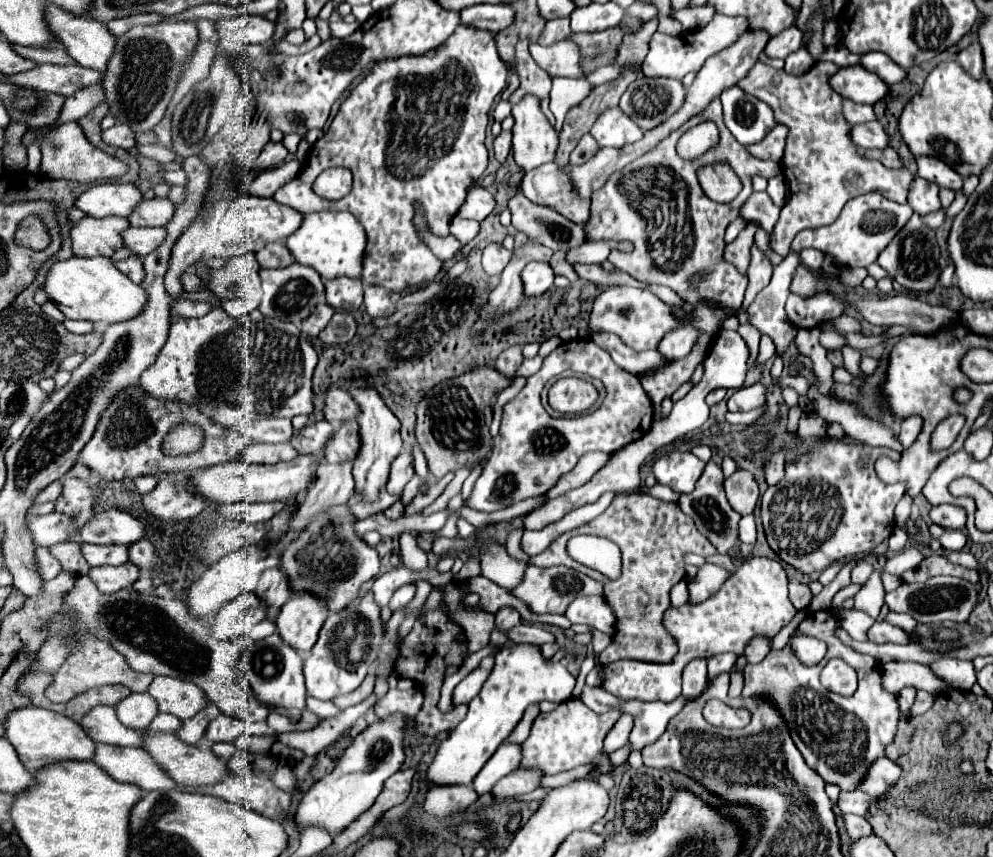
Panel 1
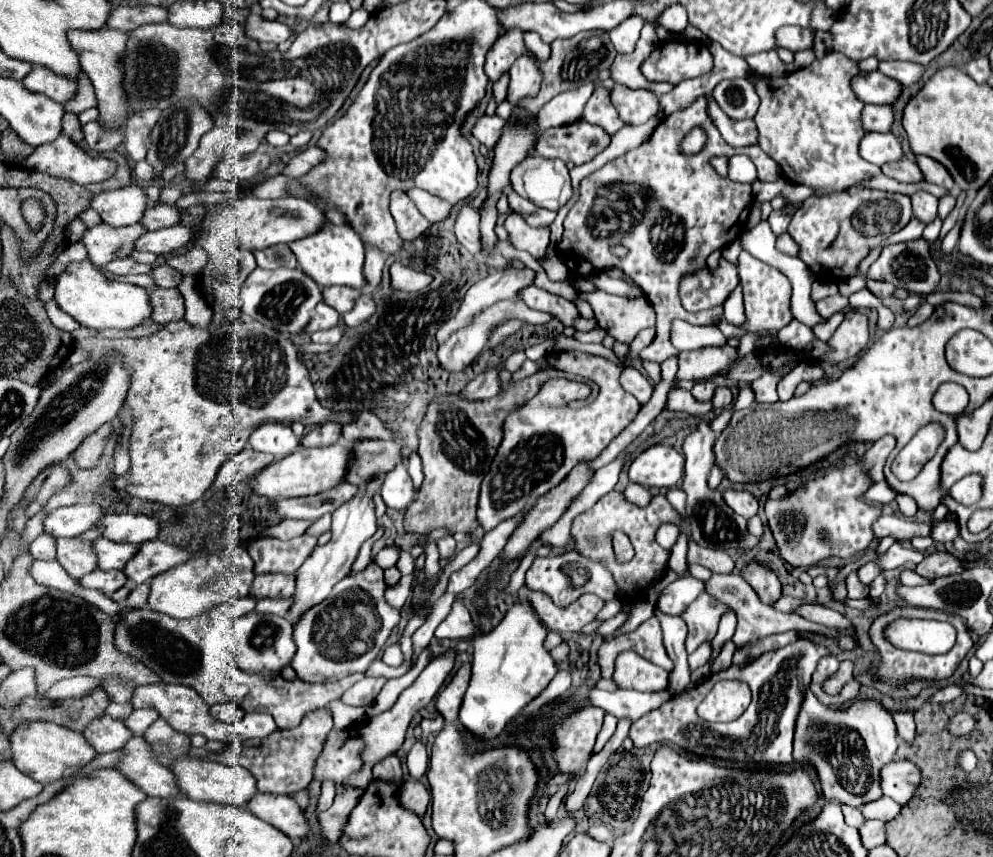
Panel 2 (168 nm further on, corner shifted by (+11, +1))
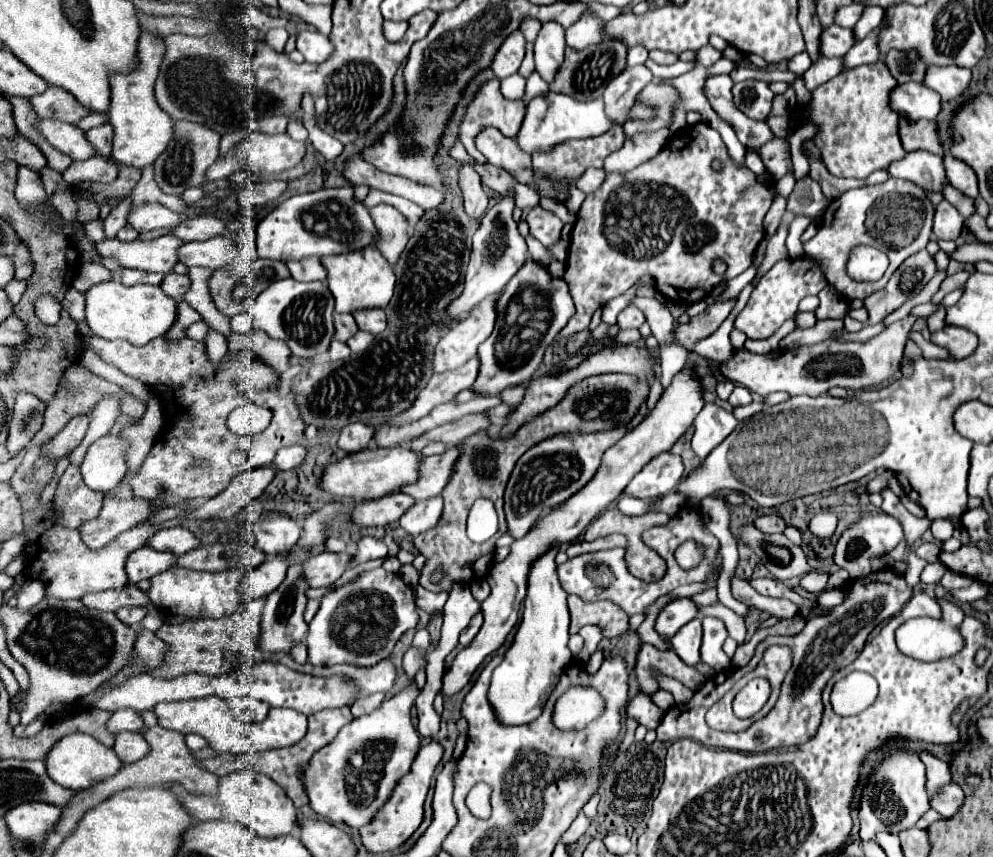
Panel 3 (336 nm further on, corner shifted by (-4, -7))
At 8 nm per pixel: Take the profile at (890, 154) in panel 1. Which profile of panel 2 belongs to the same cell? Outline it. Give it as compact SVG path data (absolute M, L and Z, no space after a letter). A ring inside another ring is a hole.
M901 159L901 161L893 161L889 165L883 165L881 171L887 177L893 177L893 179L897 179L901 183L911 183L911 181L921 181L923 179L917 163L913 163L909 159Z

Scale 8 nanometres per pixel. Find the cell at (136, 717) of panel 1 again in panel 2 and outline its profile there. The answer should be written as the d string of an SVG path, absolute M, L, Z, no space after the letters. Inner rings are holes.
M109 703L109 707L105 709L105 715L113 717L113 719L119 719L119 721L125 721L129 715L133 713L133 705L131 703Z

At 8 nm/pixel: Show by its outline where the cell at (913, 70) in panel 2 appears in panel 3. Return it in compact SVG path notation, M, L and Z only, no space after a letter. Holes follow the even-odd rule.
M946 65L946 67L930 67L924 79L924 85L940 93L944 101L954 101L958 99L964 91L968 91L972 81L972 71L956 65Z

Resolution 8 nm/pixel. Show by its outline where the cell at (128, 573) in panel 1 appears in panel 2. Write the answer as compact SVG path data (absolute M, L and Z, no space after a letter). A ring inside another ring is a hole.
M95 569L93 573L87 573L85 577L79 579L79 583L83 587L91 587L91 589L99 589L105 595L113 595L117 589L121 589L125 585L127 577L123 571L101 571Z

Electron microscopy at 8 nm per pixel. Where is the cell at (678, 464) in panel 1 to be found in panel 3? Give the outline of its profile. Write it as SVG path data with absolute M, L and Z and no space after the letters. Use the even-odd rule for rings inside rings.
M660 453L626 485L624 495L636 499L654 499L658 495L676 489L678 481L684 477L684 463L680 455Z

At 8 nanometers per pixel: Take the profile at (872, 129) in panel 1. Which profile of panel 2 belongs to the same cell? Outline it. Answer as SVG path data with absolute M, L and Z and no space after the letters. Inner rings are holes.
M867 131L865 137L861 139L859 153L865 161L875 165L891 163L903 157L901 141L893 133L873 133L873 131Z

